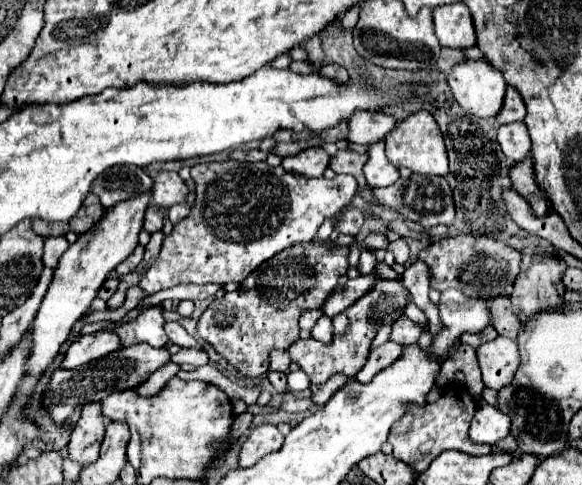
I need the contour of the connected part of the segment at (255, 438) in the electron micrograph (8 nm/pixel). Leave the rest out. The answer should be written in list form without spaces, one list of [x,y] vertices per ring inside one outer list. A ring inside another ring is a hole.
[[[260,425],[256,427],[240,449],[240,467],[252,467],[264,455],[280,449],[284,443],[284,435],[274,425]]]

